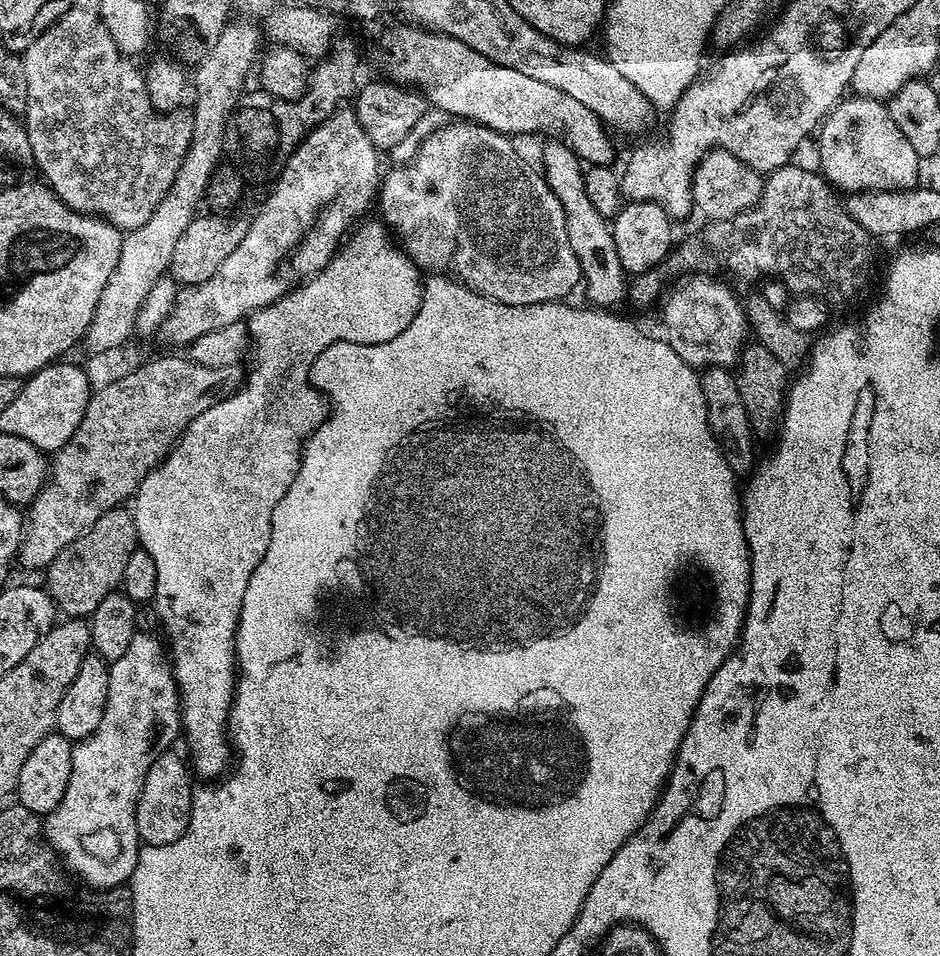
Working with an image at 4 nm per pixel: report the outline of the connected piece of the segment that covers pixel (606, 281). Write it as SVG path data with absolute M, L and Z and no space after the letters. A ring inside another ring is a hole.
M566 143L545 146L542 179L564 212L570 250L574 250L574 258L578 258L580 263L582 288L583 291L588 291L589 298L593 300L591 303L600 310L612 310L615 309L615 304L625 303L629 281L626 279L622 262L619 261L609 221L602 214L598 214L594 206L590 206L584 189L582 163Z

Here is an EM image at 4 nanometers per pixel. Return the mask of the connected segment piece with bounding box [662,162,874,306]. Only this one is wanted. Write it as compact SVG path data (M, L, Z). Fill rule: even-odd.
M793 162L767 173L761 200L748 212L740 212L732 220L705 223L700 241L677 243L671 255L664 260L663 270L668 271L672 278L699 273L700 264L707 262L709 252L722 267L728 268L730 275L740 280L756 280L759 276L779 280L789 293L815 296L832 306L854 299L867 286L868 275L872 272L874 236L845 211L845 205L840 200L836 201L837 193L823 175L815 171L812 173L808 168L799 168L798 164Z

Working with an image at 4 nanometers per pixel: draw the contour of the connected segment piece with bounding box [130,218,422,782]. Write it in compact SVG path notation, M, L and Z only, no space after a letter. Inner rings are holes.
M368 218L355 225L354 236L355 232L356 256L333 255L332 259L328 261L328 265L321 272L303 281L304 292L297 292L295 288L292 288L285 292L283 296L277 298L274 303L267 304L265 308L256 309L255 312L247 317L246 327L250 337L250 356L256 359L256 365L253 366L252 373L249 371L243 377L242 385L231 396L225 396L223 399L220 399L216 404L211 405L208 410L200 414L198 418L194 418L188 423L184 433L169 450L168 455L156 467L150 470L150 474L146 474L146 478L142 478L140 489L137 490L130 504L139 547L144 548L150 554L150 558L154 558L154 567L158 570L154 605L156 604L156 612L160 615L160 620L164 623L164 628L168 631L169 638L172 639L170 659L176 673L176 685L180 691L182 740L188 743L186 756L190 761L191 771L197 777L200 775L199 779L204 782L212 782L217 778L223 777L230 764L230 737L226 729L228 727L228 711L232 709L232 697L238 675L236 624L240 621L242 598L246 598L246 586L250 586L250 578L254 574L258 562L262 562L262 558L270 546L272 511L274 506L278 506L278 502L286 494L286 490L290 490L290 486L294 482L302 459L302 445L330 411L321 389L315 388L313 392L292 392L292 388L296 388L296 380L310 380L312 363L316 361L318 354L322 354L322 350L326 350L326 346L332 344L332 336L324 336L324 320L328 320L328 324L336 324L336 328L348 328L348 336L380 336L380 343L382 343L392 338L392 332L402 334L402 330L406 330L406 326L410 326L408 316L414 316L412 315L412 308L420 308L416 305L416 280L422 276L421 269L417 268L411 258L405 254L399 243L393 239L388 231L388 225L379 218L373 218L373 220ZM380 268L384 268L384 316L380 316L380 320L384 320L384 324L380 324L380 328L376 328L376 308L372 308L372 284L380 284Z

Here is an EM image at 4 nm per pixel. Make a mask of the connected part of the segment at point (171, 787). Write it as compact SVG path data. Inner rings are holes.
M176 750L163 752L154 758L150 770L146 770L146 782L142 782L136 803L136 825L141 841L147 846L166 846L178 842L190 822L194 783L185 757L181 753L180 756Z

